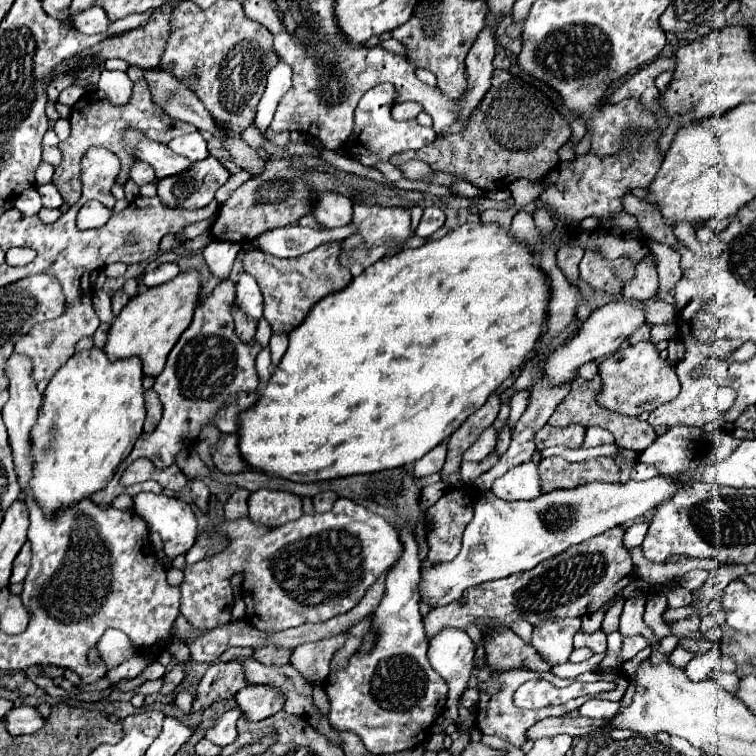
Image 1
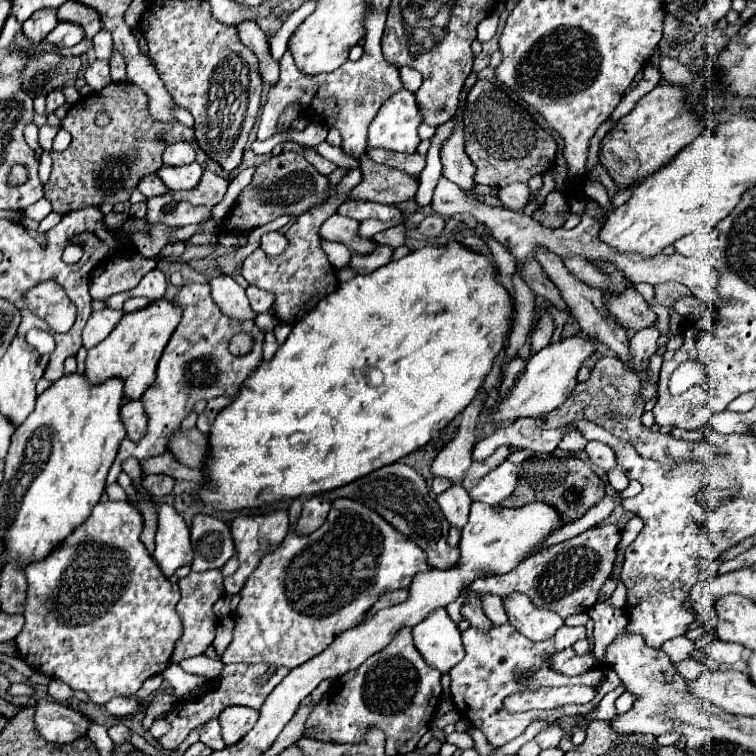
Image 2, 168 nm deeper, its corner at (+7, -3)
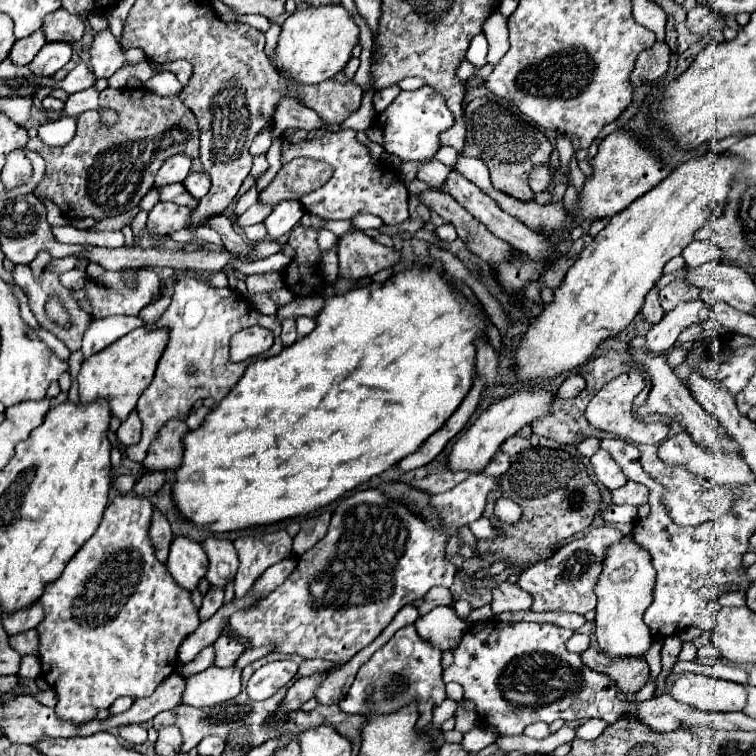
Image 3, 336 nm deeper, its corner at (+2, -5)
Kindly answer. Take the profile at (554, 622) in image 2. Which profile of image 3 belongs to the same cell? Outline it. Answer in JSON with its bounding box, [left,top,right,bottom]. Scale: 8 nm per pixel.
[492,580,532,612]

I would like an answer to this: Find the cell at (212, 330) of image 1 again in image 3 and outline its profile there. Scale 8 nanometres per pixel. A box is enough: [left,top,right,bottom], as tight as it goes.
[126,274,284,462]

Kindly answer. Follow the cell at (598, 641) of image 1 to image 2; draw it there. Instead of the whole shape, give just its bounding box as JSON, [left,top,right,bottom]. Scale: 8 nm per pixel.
[451,624,621,746]

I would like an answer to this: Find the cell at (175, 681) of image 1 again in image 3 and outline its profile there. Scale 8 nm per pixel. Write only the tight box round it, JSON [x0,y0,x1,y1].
[118,726,146,744]

